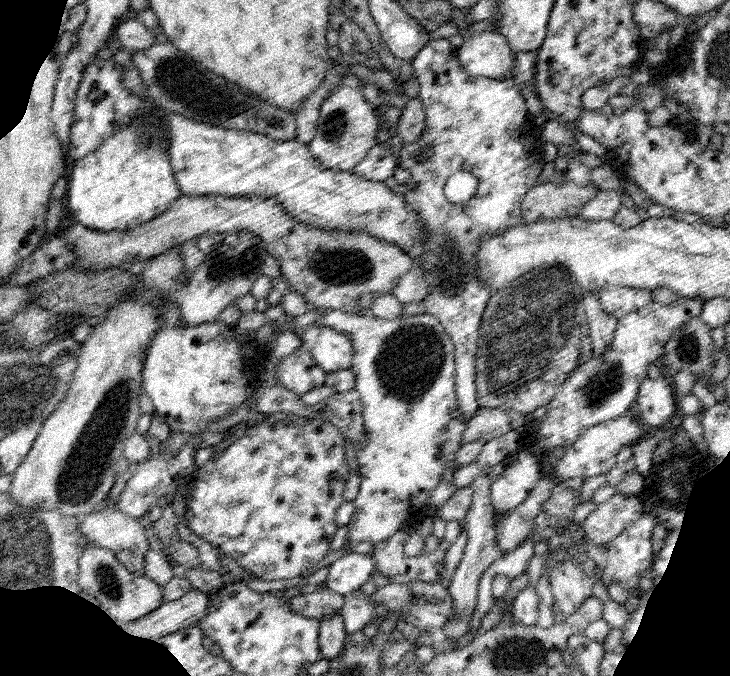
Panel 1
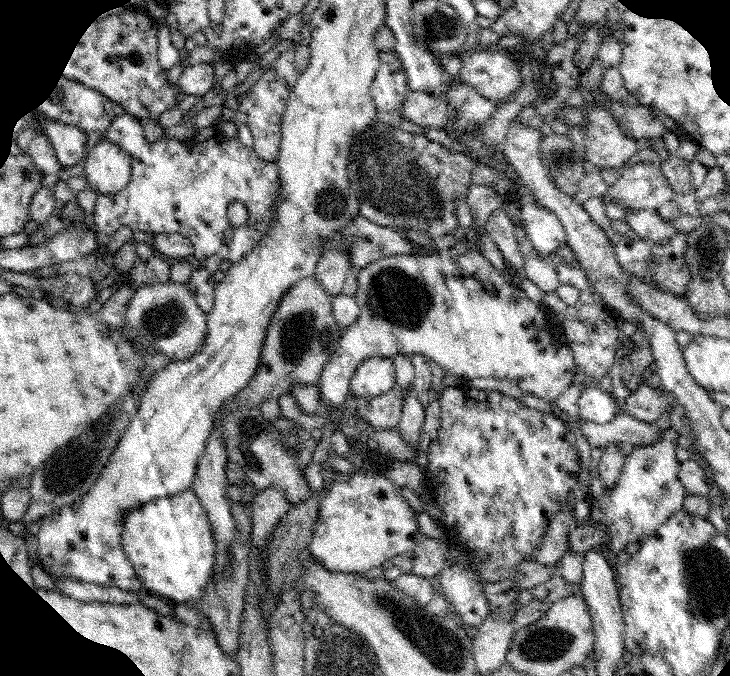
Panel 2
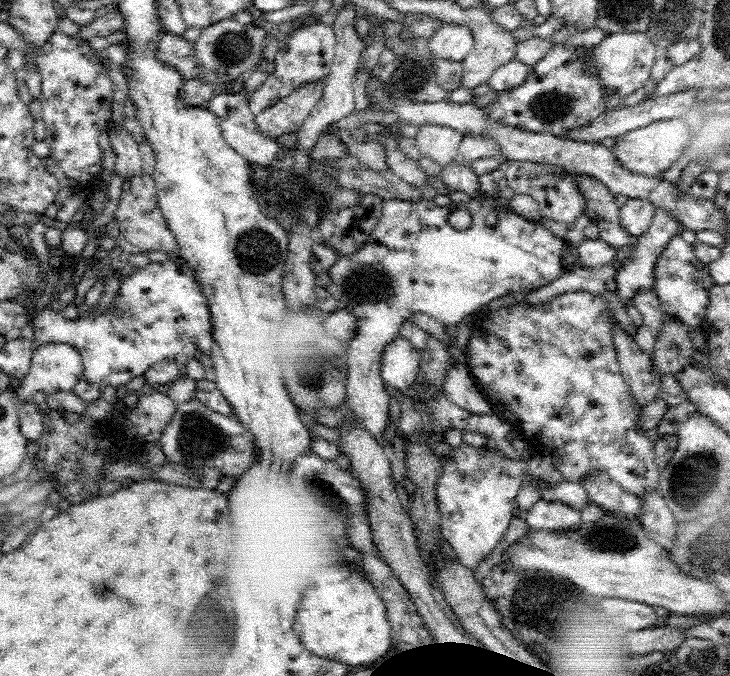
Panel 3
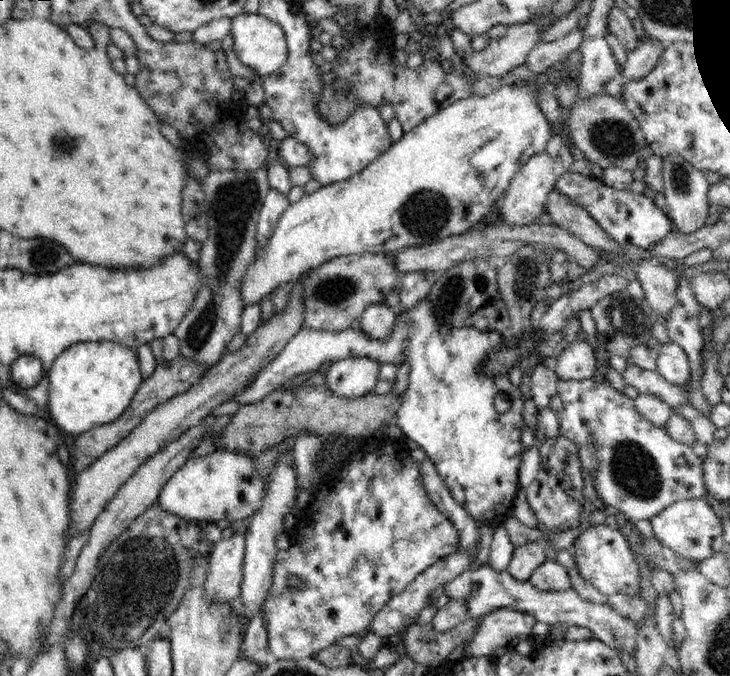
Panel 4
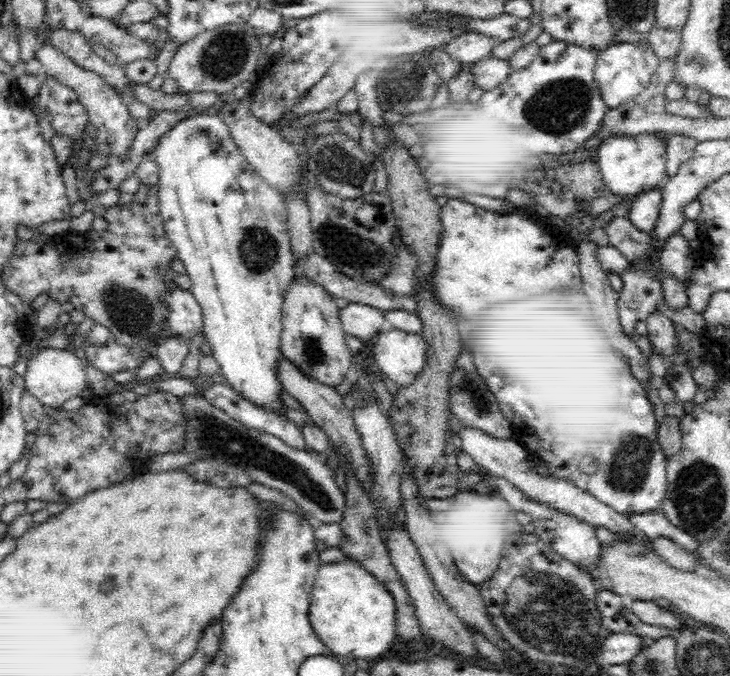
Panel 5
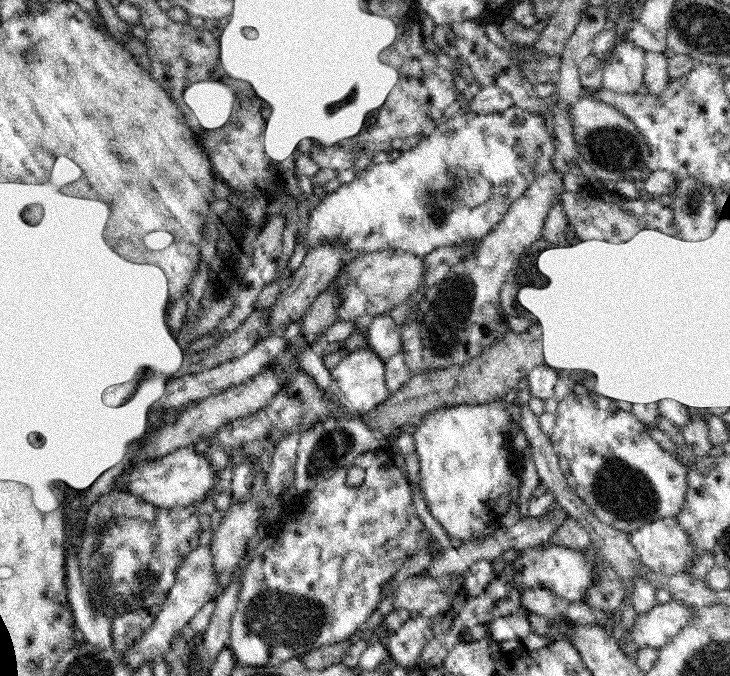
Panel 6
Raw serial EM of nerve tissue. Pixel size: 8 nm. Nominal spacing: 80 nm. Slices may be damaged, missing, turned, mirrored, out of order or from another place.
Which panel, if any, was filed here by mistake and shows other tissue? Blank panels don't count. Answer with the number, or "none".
none

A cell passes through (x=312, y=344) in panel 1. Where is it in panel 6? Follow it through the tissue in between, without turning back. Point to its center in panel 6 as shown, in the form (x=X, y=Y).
(x=357, y=383)

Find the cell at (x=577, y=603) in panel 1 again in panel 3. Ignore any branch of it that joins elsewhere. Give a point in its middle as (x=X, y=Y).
(x=494, y=47)

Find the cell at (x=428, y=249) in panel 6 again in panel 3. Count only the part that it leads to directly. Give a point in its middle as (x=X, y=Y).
(x=205, y=188)

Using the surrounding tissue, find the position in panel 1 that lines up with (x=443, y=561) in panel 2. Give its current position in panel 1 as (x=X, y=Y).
(x=164, y=461)

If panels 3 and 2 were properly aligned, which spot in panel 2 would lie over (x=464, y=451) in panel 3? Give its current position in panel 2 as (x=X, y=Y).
(x=375, y=488)

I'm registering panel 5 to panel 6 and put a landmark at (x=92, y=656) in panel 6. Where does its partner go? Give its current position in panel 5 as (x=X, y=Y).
(x=633, y=660)

